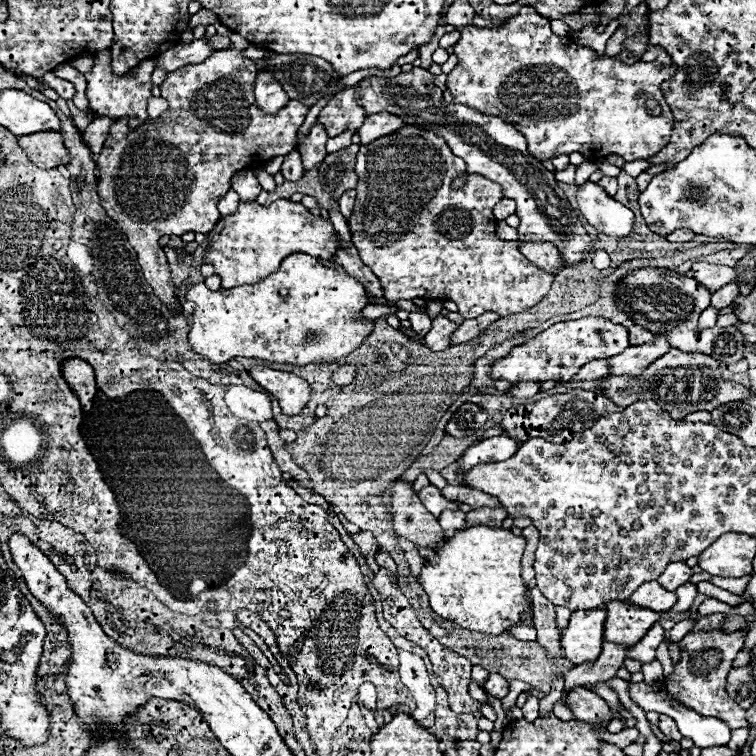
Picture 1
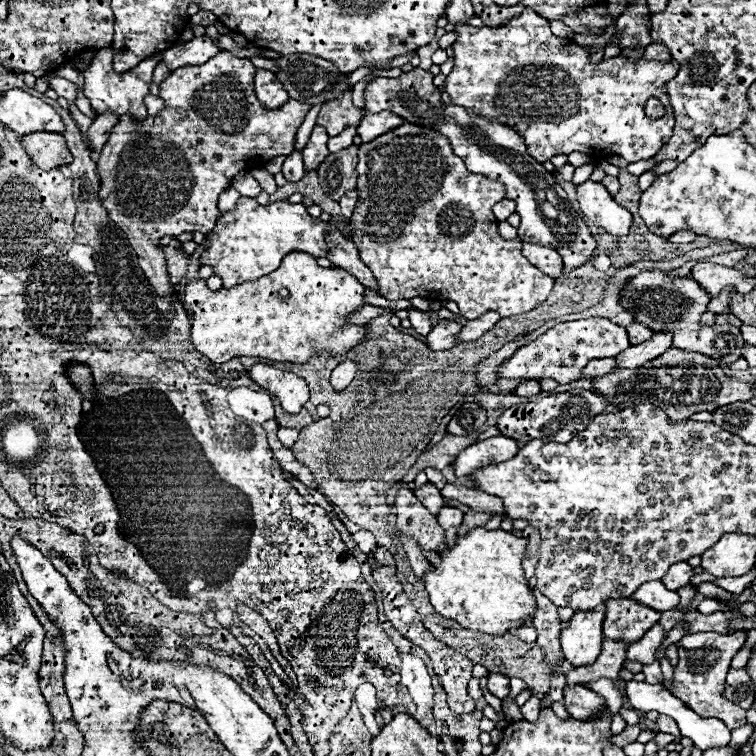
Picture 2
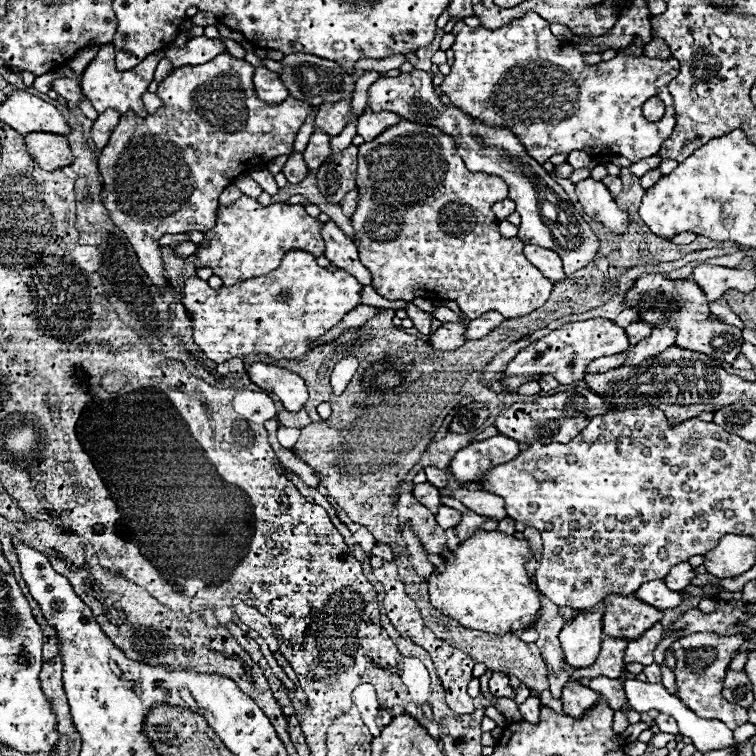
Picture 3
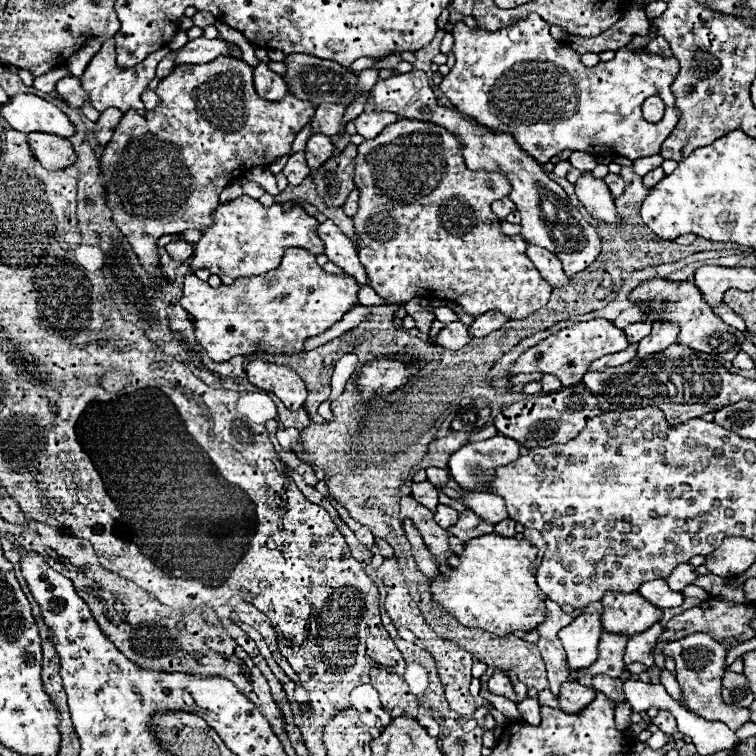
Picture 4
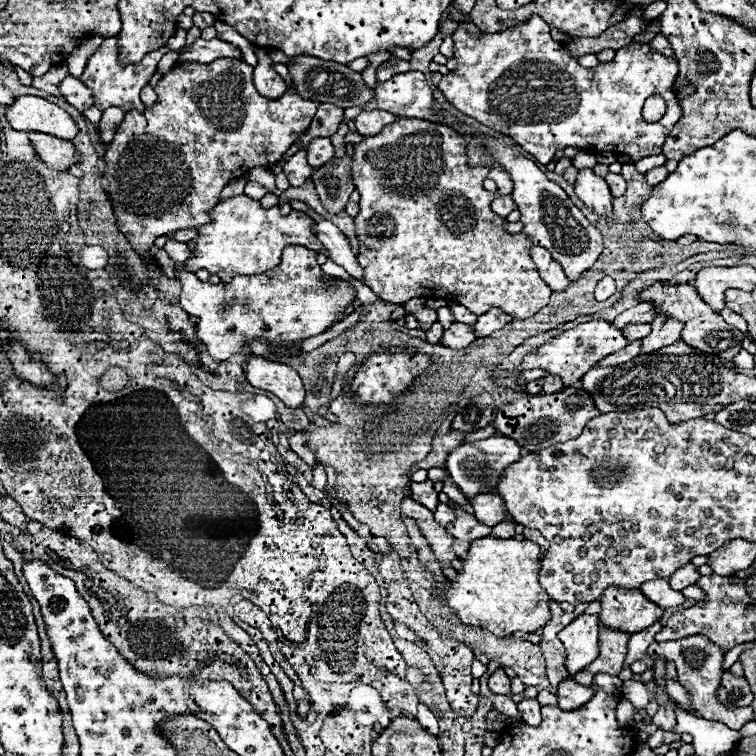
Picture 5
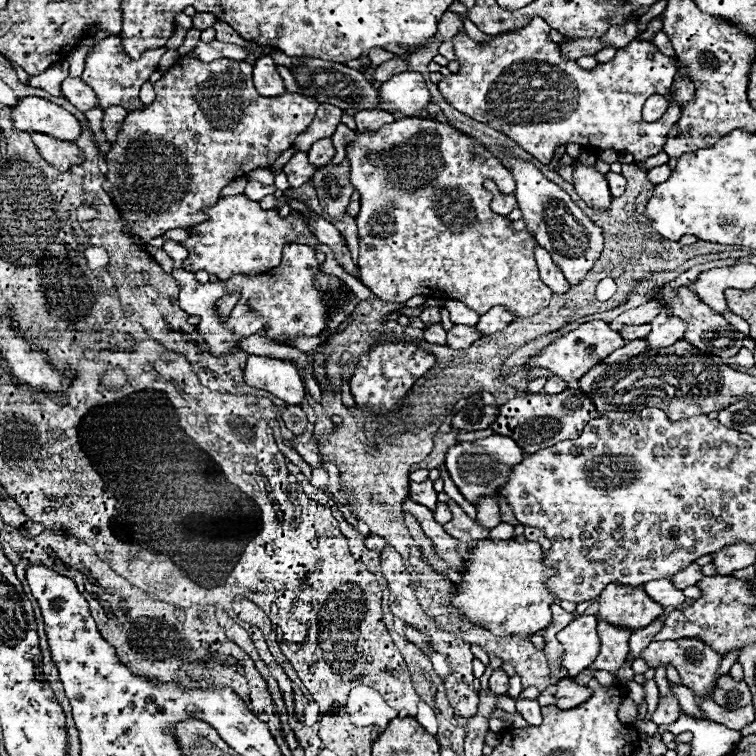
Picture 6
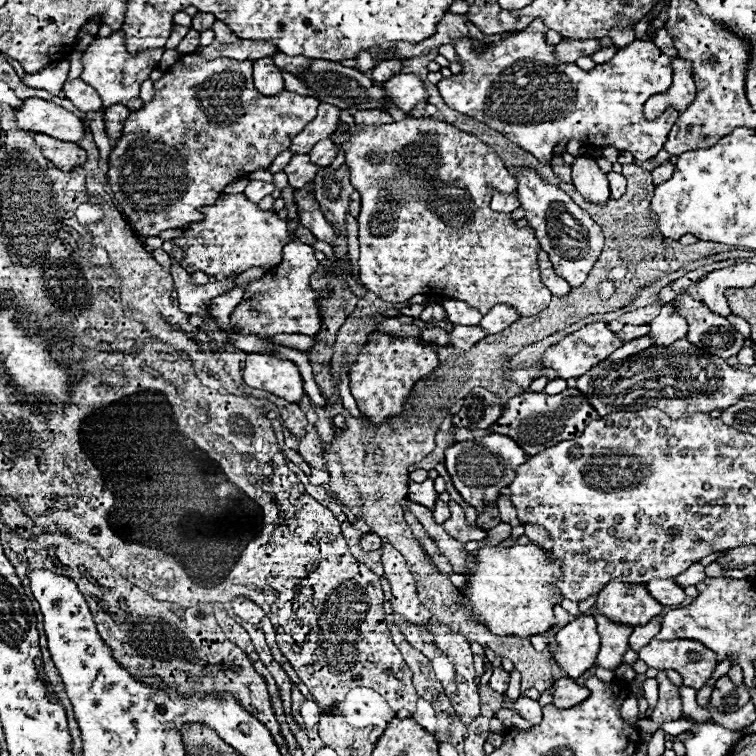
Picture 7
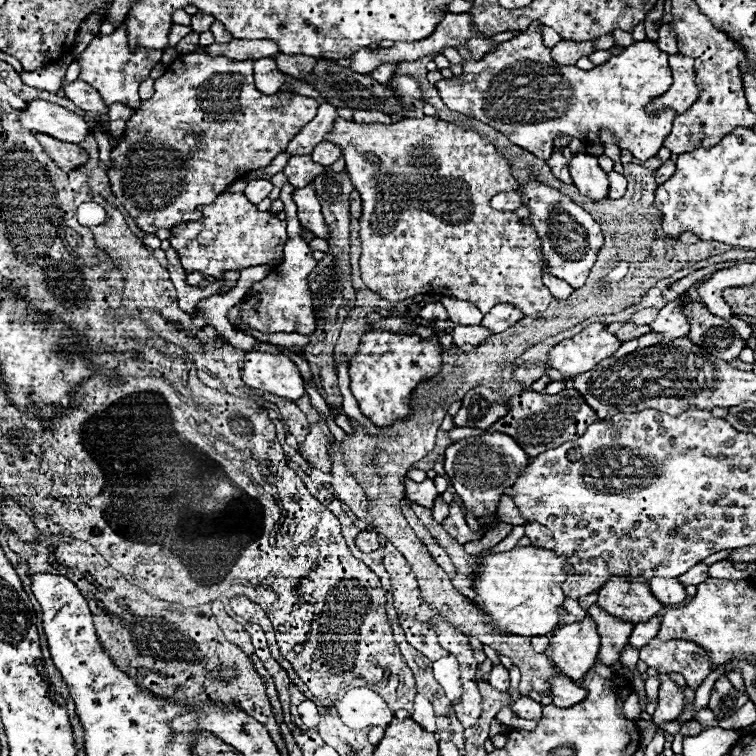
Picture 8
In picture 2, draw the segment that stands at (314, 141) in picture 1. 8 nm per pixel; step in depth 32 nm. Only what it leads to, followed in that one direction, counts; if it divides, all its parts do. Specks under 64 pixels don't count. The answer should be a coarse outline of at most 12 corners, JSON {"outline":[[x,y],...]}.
{"outline":[[314,126],[300,150],[306,170],[330,154],[326,130]]}

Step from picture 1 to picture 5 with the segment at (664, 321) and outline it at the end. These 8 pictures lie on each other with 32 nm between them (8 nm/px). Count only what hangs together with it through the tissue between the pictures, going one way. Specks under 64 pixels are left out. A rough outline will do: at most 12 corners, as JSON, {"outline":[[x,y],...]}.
{"outline":[[690,284],[636,292],[656,314],[684,324],[680,340],[732,360],[744,334]]}

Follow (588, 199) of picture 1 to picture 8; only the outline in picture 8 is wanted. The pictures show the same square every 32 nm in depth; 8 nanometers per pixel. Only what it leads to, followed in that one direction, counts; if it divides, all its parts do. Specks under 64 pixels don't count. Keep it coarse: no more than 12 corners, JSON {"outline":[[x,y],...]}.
{"outline":[[574,154],[570,174],[580,194],[608,198],[608,174],[590,154]]}

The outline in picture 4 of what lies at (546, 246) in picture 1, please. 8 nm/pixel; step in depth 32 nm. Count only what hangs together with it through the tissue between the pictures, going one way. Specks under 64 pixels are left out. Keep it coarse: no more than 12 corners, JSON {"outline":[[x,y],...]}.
{"outline":[[530,244],[526,254],[554,288],[568,284],[556,254]]}

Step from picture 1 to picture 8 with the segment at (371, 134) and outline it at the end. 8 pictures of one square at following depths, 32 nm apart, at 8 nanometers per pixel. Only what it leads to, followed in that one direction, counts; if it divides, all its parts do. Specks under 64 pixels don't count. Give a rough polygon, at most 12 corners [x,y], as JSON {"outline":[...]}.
{"outline":[[356,110],[354,122],[388,124],[392,118],[378,110]]}

